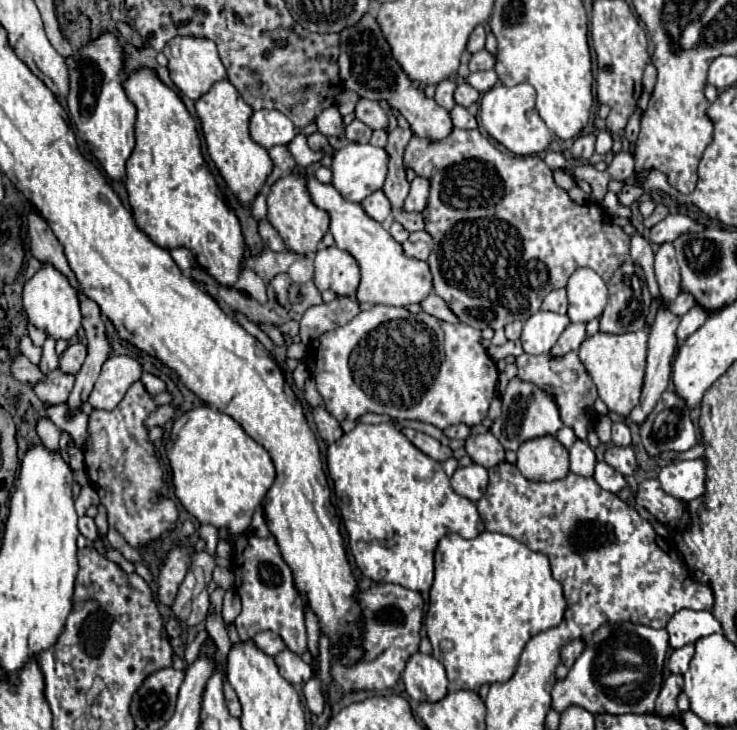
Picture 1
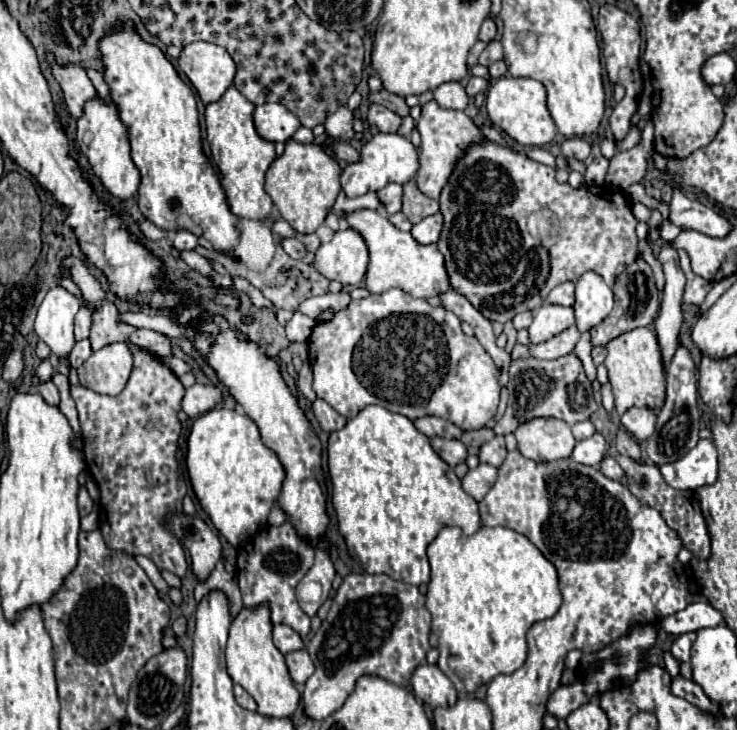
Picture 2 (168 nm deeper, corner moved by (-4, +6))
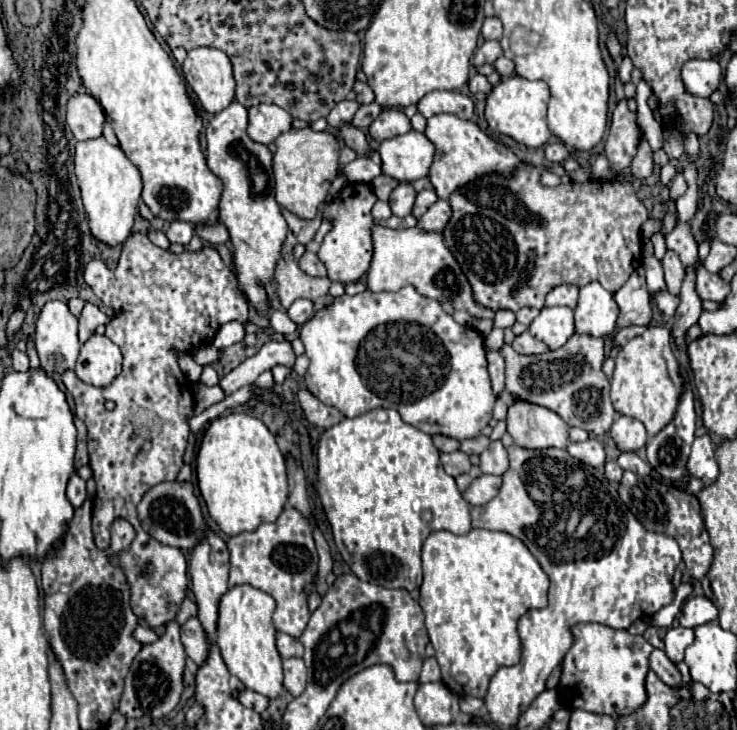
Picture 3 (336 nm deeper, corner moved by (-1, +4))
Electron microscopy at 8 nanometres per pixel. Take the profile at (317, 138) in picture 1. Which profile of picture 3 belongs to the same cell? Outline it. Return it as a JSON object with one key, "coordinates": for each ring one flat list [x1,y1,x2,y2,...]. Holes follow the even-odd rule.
{"coordinates":[[357,157,351,163,341,165,341,171,345,173,349,183,371,183,373,177,377,177,381,173,379,165,373,163,369,157]]}

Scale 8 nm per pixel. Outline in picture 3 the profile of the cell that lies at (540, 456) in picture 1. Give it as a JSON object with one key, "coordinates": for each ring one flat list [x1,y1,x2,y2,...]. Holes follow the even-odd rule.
{"coordinates":[[511,403,507,411,507,431,513,437,515,445,525,447,525,449,565,449,569,445,569,425,553,411,545,407,535,407,533,403]]}

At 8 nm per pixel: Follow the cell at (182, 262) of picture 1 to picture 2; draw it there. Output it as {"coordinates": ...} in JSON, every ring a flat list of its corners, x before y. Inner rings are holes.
{"coordinates":[[176,231,174,233,174,247,178,249,178,251,182,251,182,249,194,249,198,245,198,237,194,235,194,233,190,233,190,231]]}

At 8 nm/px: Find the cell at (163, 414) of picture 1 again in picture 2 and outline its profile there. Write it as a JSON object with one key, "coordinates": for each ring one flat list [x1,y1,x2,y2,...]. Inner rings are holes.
{"coordinates":[[194,383,186,389,186,395,182,399,182,409,190,417,200,417,202,413,214,409,222,401,222,389,216,385,200,385]]}

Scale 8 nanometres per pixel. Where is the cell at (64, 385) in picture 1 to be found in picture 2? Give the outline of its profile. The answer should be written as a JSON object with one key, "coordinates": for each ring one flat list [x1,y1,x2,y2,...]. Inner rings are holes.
{"coordinates":[[82,339,74,345,72,353,70,353,70,365,72,367,80,367,92,353,92,347,90,347,90,339]]}

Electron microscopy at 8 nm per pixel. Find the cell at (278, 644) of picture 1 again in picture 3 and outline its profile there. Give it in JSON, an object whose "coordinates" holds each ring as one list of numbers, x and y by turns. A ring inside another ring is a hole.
{"coordinates":[[281,631,277,633,277,649,279,649,281,657,301,657,303,655,301,641,297,641,295,637,281,633]]}

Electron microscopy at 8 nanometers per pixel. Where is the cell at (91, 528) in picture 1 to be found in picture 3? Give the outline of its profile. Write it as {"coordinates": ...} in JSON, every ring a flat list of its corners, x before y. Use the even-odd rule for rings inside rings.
{"coordinates":[[79,475,71,477,71,483,67,485,67,499,73,507,81,507,85,501,85,481]]}

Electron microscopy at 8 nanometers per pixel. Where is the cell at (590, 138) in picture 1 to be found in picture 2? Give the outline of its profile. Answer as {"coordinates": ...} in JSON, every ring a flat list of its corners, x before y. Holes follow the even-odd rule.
{"coordinates":[[572,137,572,139,566,139,562,145,562,155,568,157,568,159,580,159,584,161,588,155,590,155,590,143,586,139,580,139,580,137]]}

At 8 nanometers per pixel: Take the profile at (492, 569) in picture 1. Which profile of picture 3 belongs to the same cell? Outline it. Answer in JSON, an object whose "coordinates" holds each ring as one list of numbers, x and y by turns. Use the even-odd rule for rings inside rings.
{"coordinates":[[471,529,467,535,453,535,449,531,433,531,429,533,429,537,423,541,423,549,421,549,421,559,423,559,423,585,421,585,421,597,419,597,419,605,425,613,425,627,429,631,431,637,431,645,435,649,435,659,441,667,441,679,443,683,447,683,447,687,451,691,455,691,457,695,471,695,471,697,485,697,487,693,487,685,489,679,493,677,493,673,499,667,513,667,521,661,521,639,517,635,517,621,529,611,529,609,539,609,547,605,547,589,549,589,549,579,545,575,545,571,541,569,541,565,537,563,537,559,531,555,531,551,523,545,521,539,509,535,509,533,501,533,501,531,489,531,489,529]]}

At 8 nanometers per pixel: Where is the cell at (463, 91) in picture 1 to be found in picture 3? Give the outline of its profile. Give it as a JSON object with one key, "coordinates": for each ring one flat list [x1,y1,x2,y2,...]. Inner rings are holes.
{"coordinates":[[473,75,471,79,469,79,469,91,475,95,475,93,489,93,491,91,491,85,489,85,489,81,487,81,487,77,485,75]]}

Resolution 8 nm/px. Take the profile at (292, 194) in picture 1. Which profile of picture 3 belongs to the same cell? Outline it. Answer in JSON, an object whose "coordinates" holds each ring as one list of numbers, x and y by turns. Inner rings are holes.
{"coordinates":[[311,127,307,129,291,129,283,135,279,135,279,139,275,139,275,145,277,145,277,151,273,155,273,175,275,175,275,199,277,203,291,211,293,215,301,217,301,219,315,219,317,215,317,209,319,205,325,201,327,193,329,193,329,187,331,187,331,181,335,179,337,175,337,169,339,169,339,143,337,143,337,137,329,131,313,131]]}

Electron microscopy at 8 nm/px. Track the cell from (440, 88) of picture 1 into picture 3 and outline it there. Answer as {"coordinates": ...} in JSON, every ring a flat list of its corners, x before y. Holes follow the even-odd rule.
{"coordinates":[[431,91,417,103,417,109,425,117,433,117,437,113,453,113,461,119,473,117,471,97,467,97,459,91]]}

